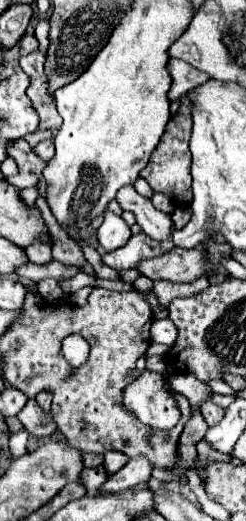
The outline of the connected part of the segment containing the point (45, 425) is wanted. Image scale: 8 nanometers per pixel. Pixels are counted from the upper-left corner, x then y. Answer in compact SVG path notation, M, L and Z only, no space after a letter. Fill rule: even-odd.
M30 398L26 402L26 406L20 410L18 420L34 436L50 436L56 430L56 424L54 424L52 416L50 414L44 414L34 398Z

